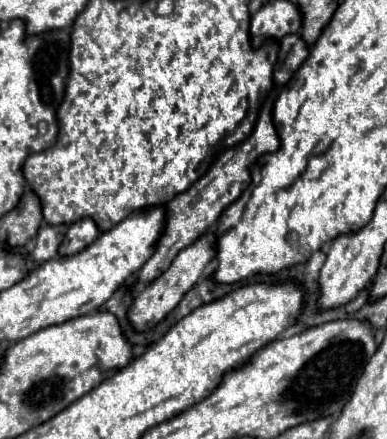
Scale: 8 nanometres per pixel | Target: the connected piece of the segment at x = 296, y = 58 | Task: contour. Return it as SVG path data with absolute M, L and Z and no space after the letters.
M290 33L280 39L280 51L278 51L278 63L274 67L274 83L282 87L288 83L288 79L298 71L300 63L308 57L308 43L298 33Z

